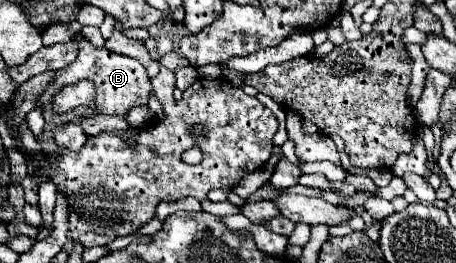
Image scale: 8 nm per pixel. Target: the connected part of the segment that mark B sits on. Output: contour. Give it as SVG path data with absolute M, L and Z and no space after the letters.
M78 35L76 41L80 43L80 51L78 51L76 61L74 61L72 65L64 67L64 69L58 69L58 71L56 71L54 83L44 91L44 95L42 95L42 97L38 99L38 103L36 103L36 105L42 107L46 123L50 123L50 125L72 123L72 121L76 121L74 117L82 117L82 115L92 115L92 113L94 113L94 111L88 109L88 107L84 107L84 109L78 107L78 109L74 109L74 111L70 111L70 113L66 113L66 115L56 115L56 113L52 111L52 99L54 99L54 95L56 95L62 87L72 85L72 83L78 83L78 81L82 81L82 79L88 79L88 81L94 83L94 87L96 87L96 109L98 109L100 113L126 115L126 113L128 113L130 109L134 109L134 107L144 107L144 105L148 105L148 97L150 97L150 93L152 93L150 77L148 77L146 69L144 69L136 59L130 59L130 57L126 57L126 55L112 53L112 51L108 51L108 49L104 49L104 47L102 47L102 49L96 49L96 47L94 47L90 41L86 41L82 35Z

